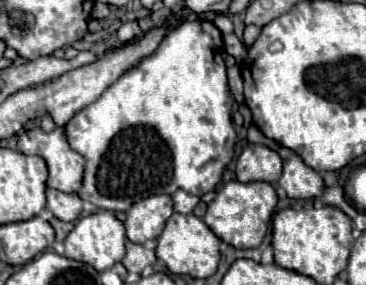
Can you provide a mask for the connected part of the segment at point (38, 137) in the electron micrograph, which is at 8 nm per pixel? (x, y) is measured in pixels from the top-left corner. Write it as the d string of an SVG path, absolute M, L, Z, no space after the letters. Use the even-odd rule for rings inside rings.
M57 127L51 133L43 133L41 129L21 133L19 151L45 159L49 167L47 187L63 193L77 193L81 189L85 159L69 147L63 129Z

